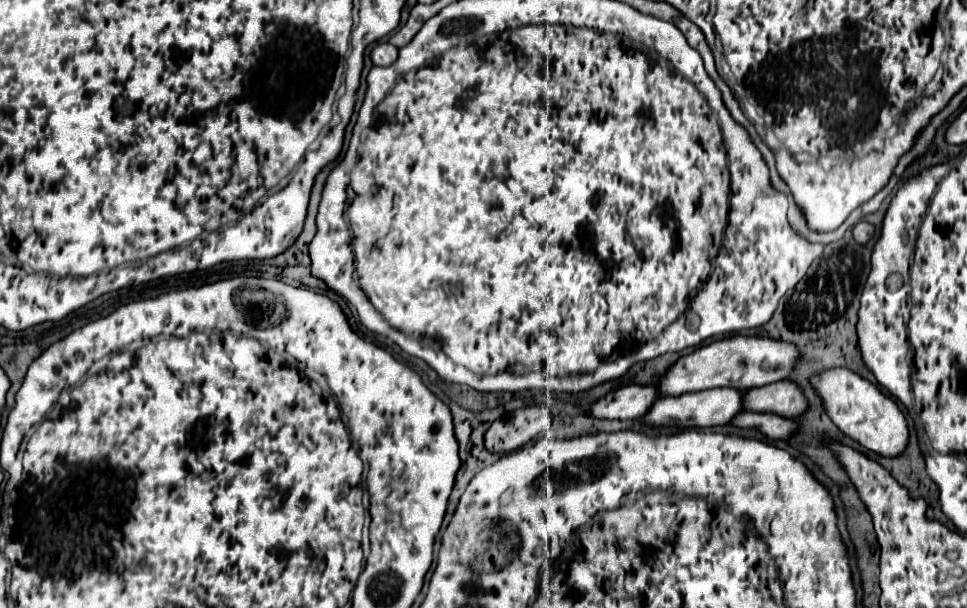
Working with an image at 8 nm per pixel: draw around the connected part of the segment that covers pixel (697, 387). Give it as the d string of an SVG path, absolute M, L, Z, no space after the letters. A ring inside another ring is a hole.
M733 336L733 338L717 340L697 348L693 354L679 358L667 370L667 374L657 382L659 394L681 396L687 392L701 392L701 390L723 388L723 386L737 388L737 390L767 386L783 378L787 380L799 358L801 358L799 348L783 340L771 340L771 338L759 338L759 336Z

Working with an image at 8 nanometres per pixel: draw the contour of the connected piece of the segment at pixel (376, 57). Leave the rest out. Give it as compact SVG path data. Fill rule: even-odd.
M383 42L371 50L371 60L375 66L391 66L397 60L397 52L399 50L393 44Z

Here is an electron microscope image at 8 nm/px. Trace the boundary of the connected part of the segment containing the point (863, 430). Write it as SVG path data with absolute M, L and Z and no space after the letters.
M833 368L819 376L813 376L811 382L823 398L829 418L837 424L837 428L843 434L859 442L863 448L885 458L901 456L907 450L909 426L903 412L889 396L881 394L879 388L873 386L869 380L863 380L847 368Z

